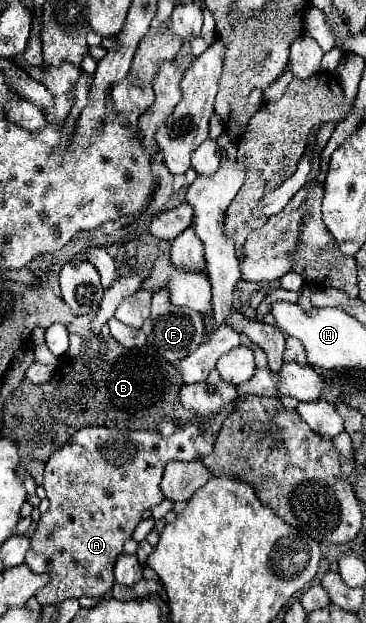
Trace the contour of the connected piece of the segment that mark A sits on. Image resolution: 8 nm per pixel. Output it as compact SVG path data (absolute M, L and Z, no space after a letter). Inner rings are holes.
M192 422L184 424L174 432L174 436L164 438L160 432L144 430L110 430L104 426L80 428L70 442L56 450L44 470L44 490L50 500L48 512L40 516L38 528L34 532L30 550L26 554L26 564L32 572L48 572L50 582L36 592L42 606L62 604L66 598L102 598L114 586L112 568L118 552L122 552L124 542L132 536L134 528L142 520L142 512L162 502L160 480L166 462L170 460L200 460L210 454L214 446L212 438L206 438L202 428Z

